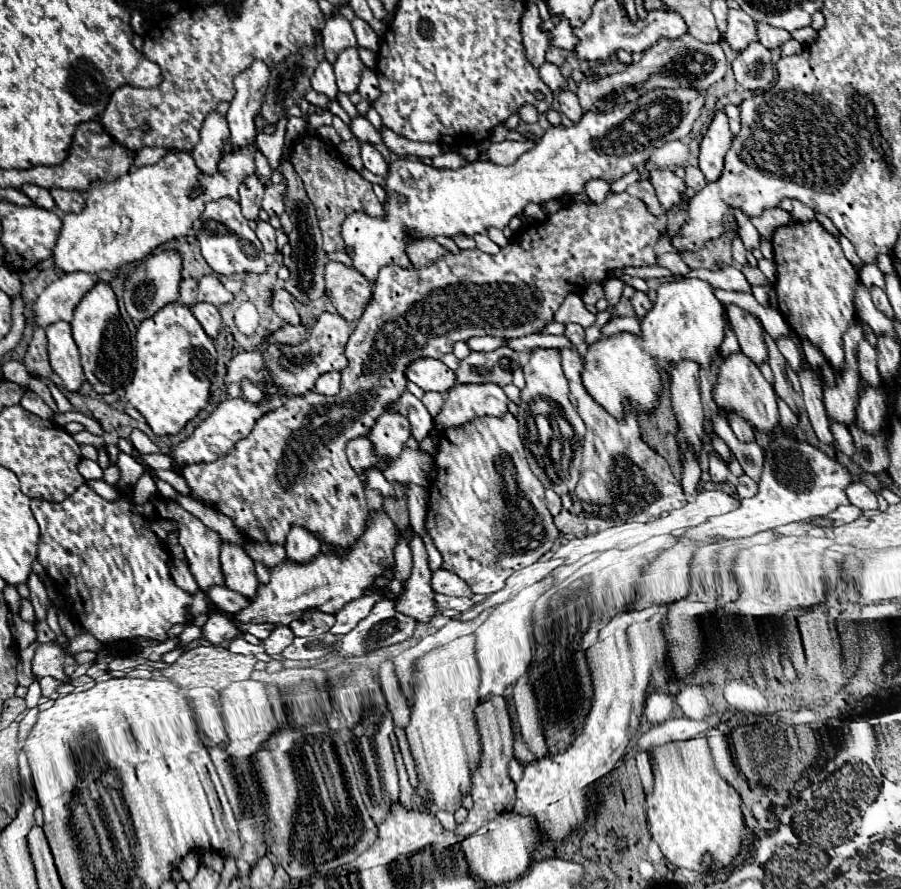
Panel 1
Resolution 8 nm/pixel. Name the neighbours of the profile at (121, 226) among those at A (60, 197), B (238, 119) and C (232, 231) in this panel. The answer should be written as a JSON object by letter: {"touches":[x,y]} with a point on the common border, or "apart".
{"A":{"touches":[84,203]},"B":{"touches":[243,146]},"C":{"touches":[209,201]}}

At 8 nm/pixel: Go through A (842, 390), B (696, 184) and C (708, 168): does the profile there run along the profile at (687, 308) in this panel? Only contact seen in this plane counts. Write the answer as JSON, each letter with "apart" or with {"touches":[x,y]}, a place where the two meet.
{"A":"apart","B":"apart","C":"apart"}

